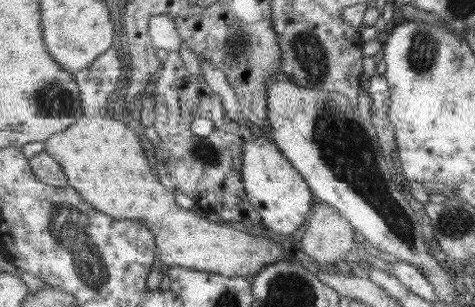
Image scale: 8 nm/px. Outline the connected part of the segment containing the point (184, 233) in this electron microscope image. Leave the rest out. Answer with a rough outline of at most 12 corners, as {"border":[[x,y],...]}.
{"border":[[85,117],[44,151],[159,261],[251,278],[285,247],[180,207],[125,123]]}

